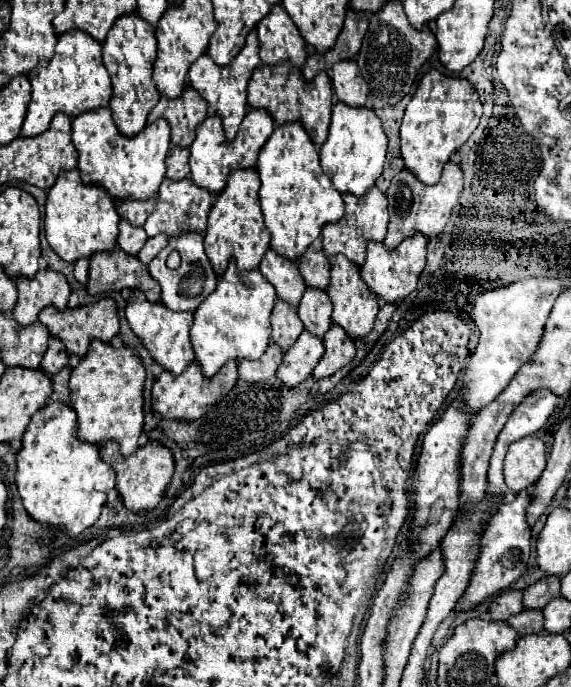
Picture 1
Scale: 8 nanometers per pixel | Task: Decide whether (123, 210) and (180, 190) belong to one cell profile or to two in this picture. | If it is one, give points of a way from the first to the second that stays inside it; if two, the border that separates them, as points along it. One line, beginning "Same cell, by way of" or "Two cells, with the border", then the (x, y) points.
Two cells, with the border (144, 228), (144, 225), (146, 224), (148, 217), (152, 214), (152, 211), (154, 211), (154, 207), (158, 202), (157, 198)

